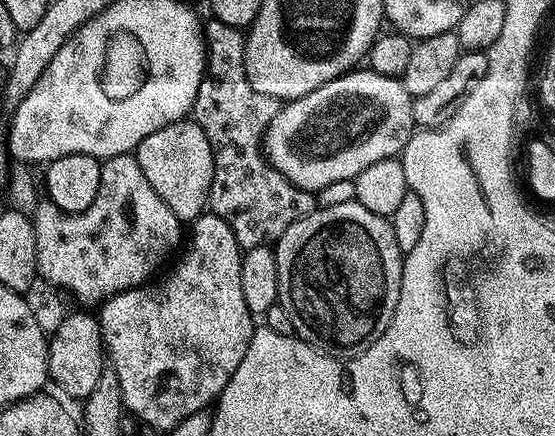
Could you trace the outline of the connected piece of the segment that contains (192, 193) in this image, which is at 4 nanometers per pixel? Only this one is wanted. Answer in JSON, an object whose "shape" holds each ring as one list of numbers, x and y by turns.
{"shape":[[185,118,174,122,170,126,162,126,162,130,154,130,154,134,146,134,146,138,142,138,142,142,136,147,134,153,138,166,142,166,142,174,146,174,146,182,150,182,150,186,154,186,154,190,158,194,158,198,162,198,162,202,166,202,166,206,170,206,170,210,182,222,191,222,197,220,198,217,205,215,208,208,208,195,210,194,210,186,214,182,214,152,210,146,210,142,206,138,206,134,202,134,202,126,198,126,195,120]]}

